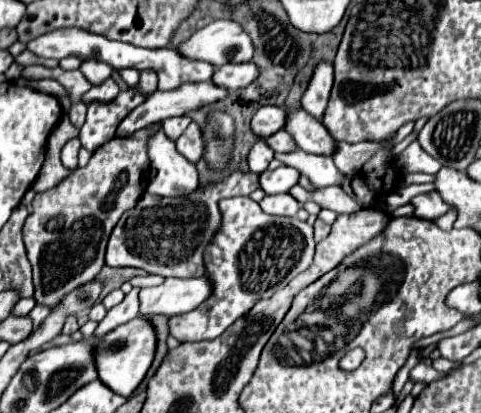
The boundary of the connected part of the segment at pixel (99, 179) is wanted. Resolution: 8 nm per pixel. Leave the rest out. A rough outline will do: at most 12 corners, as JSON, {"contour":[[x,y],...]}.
{"contour":[[148,131],[112,137],[36,193],[34,299],[94,279],[150,183]]}

